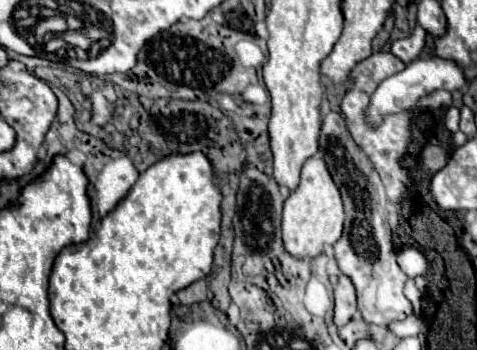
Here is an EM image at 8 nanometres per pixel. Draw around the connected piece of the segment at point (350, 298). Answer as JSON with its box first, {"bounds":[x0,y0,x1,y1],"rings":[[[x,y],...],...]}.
{"bounds":[335,275,357,325],"rings":[[[345,275],[339,277],[335,285],[335,325],[349,323],[357,313],[357,299],[355,299],[355,287],[353,281]]]}

